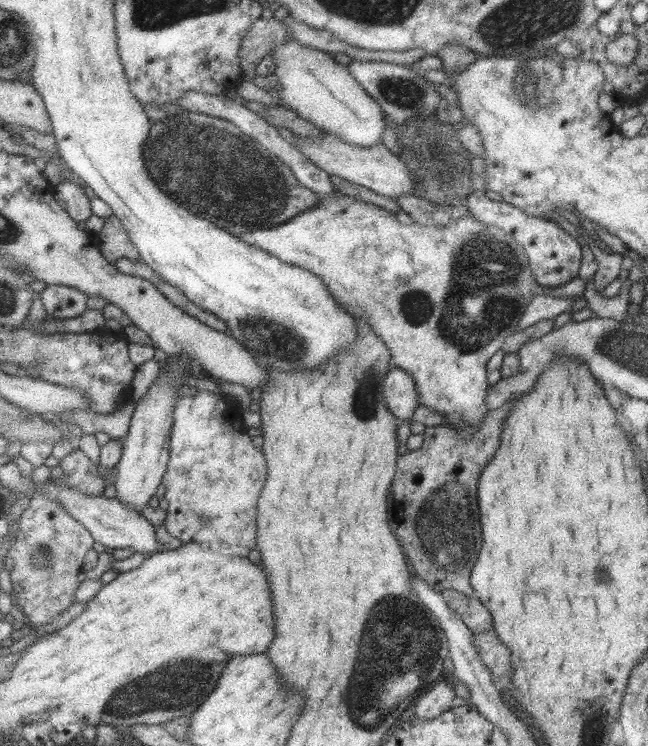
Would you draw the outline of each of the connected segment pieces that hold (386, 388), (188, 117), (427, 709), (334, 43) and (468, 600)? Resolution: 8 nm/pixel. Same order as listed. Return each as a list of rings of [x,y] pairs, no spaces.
[[[393,367],[382,384],[382,396],[387,407],[397,419],[409,420],[421,405],[412,373]]]
[[[181,112],[152,122],[144,145],[144,156],[151,177],[170,198],[184,204],[191,213],[213,222],[222,230],[238,236],[244,230],[272,228],[293,216],[314,208],[320,196],[302,186],[292,169],[257,140],[241,132],[231,121],[200,112]]]
[[[447,680],[440,681],[416,700],[413,715],[424,720],[436,718],[444,711],[450,710],[456,700],[452,685]]]
[[[291,16],[286,17],[283,21],[293,32],[293,39],[297,40],[302,46],[323,50],[332,55],[336,53],[346,53],[354,60],[368,60],[368,58],[370,58],[370,50],[352,46],[328,31],[312,28],[304,24],[304,22],[294,20]]]
[[[452,589],[443,590],[441,594],[447,606],[467,624],[472,632],[493,629],[492,613],[477,596],[464,596],[461,592]]]

